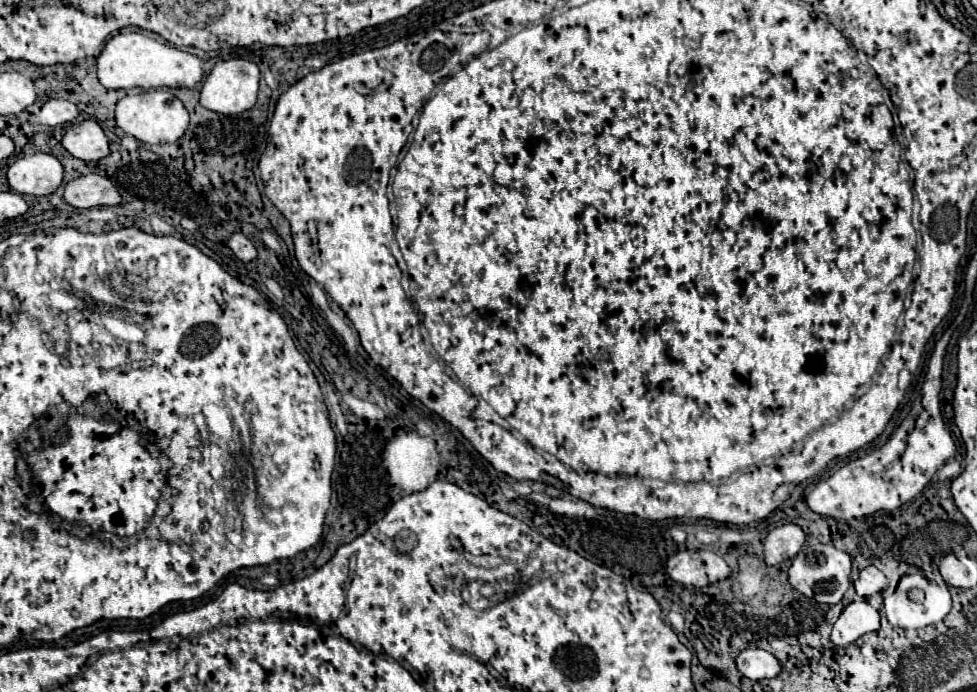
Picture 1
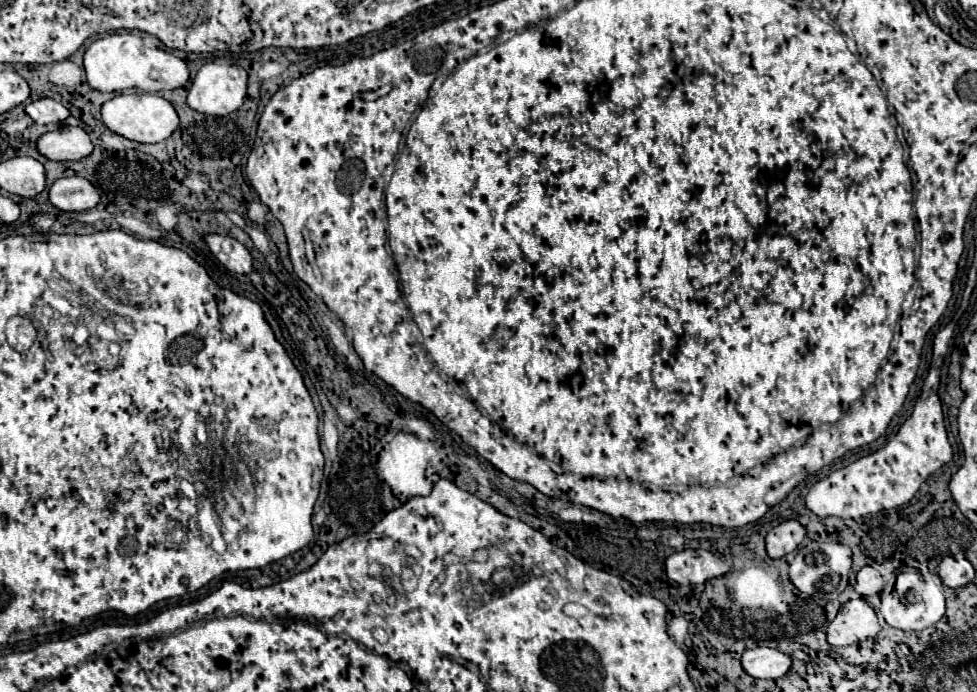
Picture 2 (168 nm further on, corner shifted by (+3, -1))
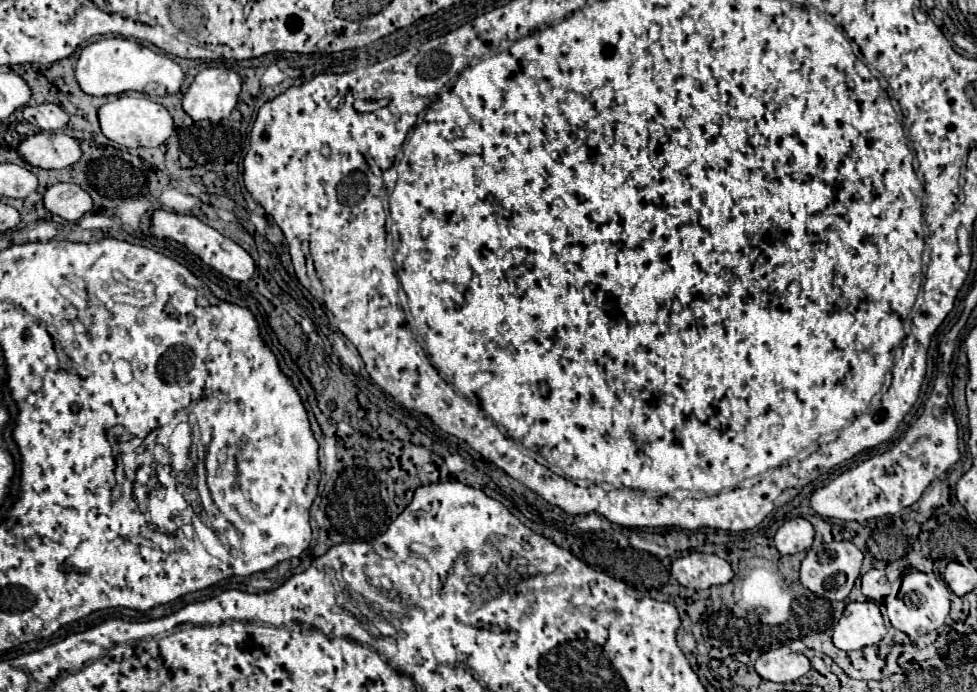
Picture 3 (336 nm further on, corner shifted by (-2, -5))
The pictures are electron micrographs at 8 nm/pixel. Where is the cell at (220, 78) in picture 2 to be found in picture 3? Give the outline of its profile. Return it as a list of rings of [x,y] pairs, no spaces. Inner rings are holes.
[[[206,68],[196,74],[182,106],[194,120],[218,122],[232,114],[242,90],[242,78],[228,68]]]

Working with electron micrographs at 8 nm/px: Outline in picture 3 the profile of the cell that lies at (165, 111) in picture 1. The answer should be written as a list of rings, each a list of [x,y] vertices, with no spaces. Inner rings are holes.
[[[118,96],[116,100],[104,104],[98,110],[98,118],[100,118],[100,128],[102,134],[106,138],[110,138],[112,142],[126,146],[126,148],[154,148],[164,144],[170,136],[172,136],[172,116],[168,114],[168,110],[162,104],[156,104],[148,98],[132,98],[132,96]]]

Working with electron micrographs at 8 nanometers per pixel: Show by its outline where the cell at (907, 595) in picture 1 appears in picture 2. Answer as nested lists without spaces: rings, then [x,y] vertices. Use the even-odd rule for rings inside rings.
[[[903,572],[897,576],[897,582],[893,584],[893,588],[885,594],[881,594],[881,614],[885,618],[885,622],[893,628],[899,630],[925,630],[933,624],[937,624],[943,614],[945,614],[945,596],[943,596],[943,584],[935,574],[921,574],[917,572]],[[907,600],[909,600],[909,608],[907,608]],[[911,600],[913,600],[913,610],[911,610]]]

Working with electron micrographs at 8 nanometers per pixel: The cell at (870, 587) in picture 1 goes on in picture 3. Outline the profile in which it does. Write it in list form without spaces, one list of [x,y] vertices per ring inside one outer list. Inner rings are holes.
[[[870,570],[862,576],[862,594],[870,600],[882,600],[890,594],[890,582],[882,570]]]

